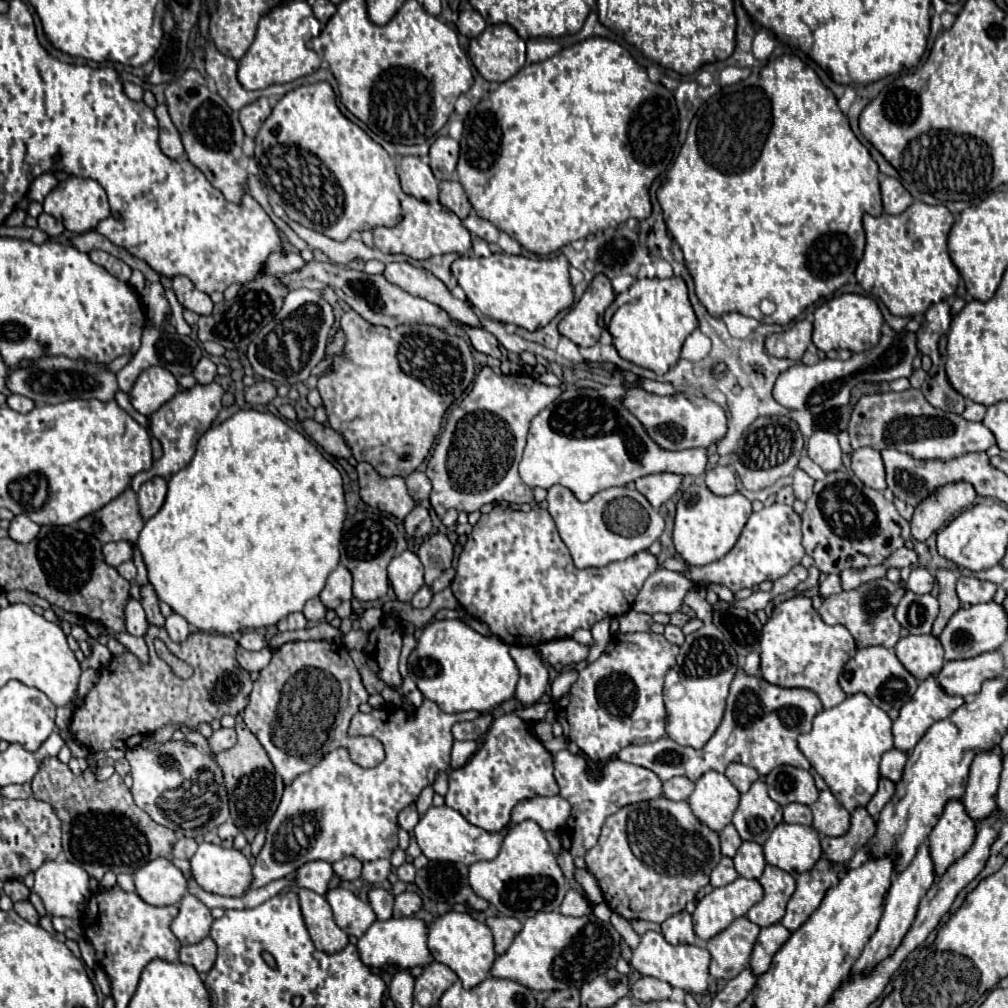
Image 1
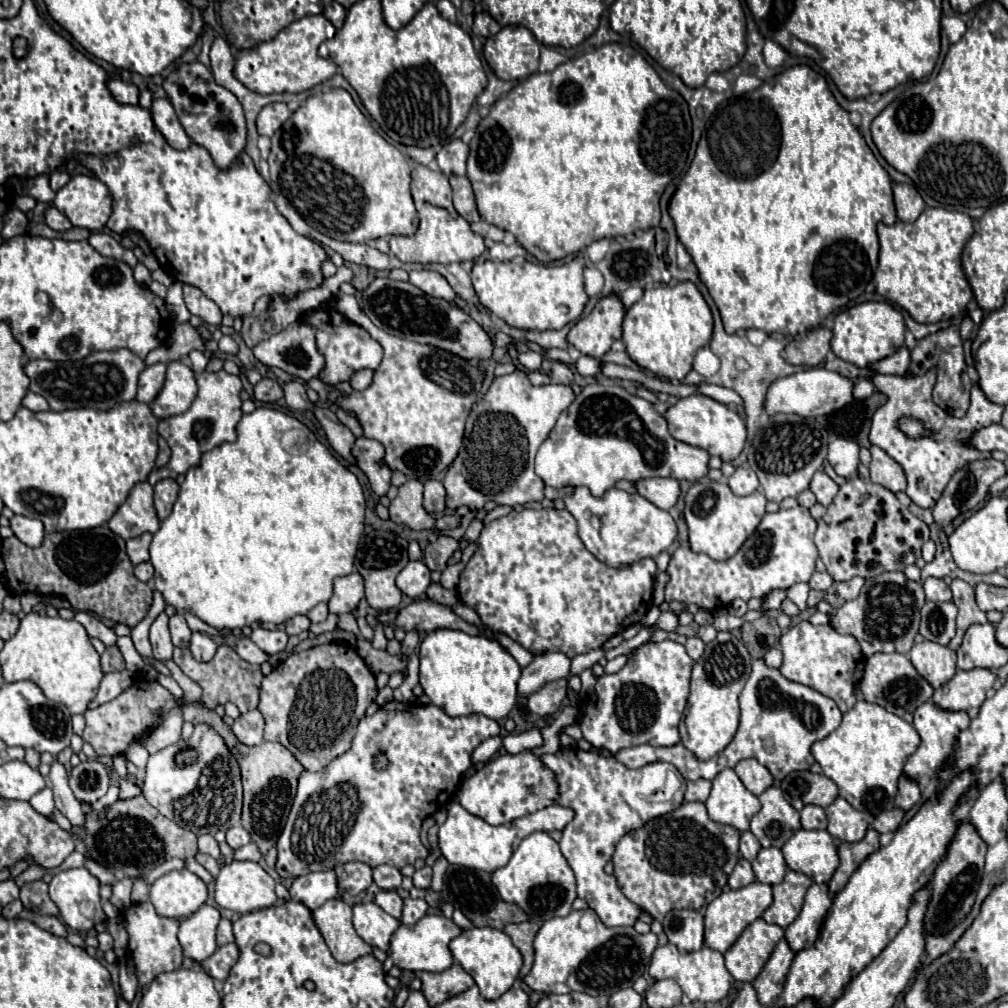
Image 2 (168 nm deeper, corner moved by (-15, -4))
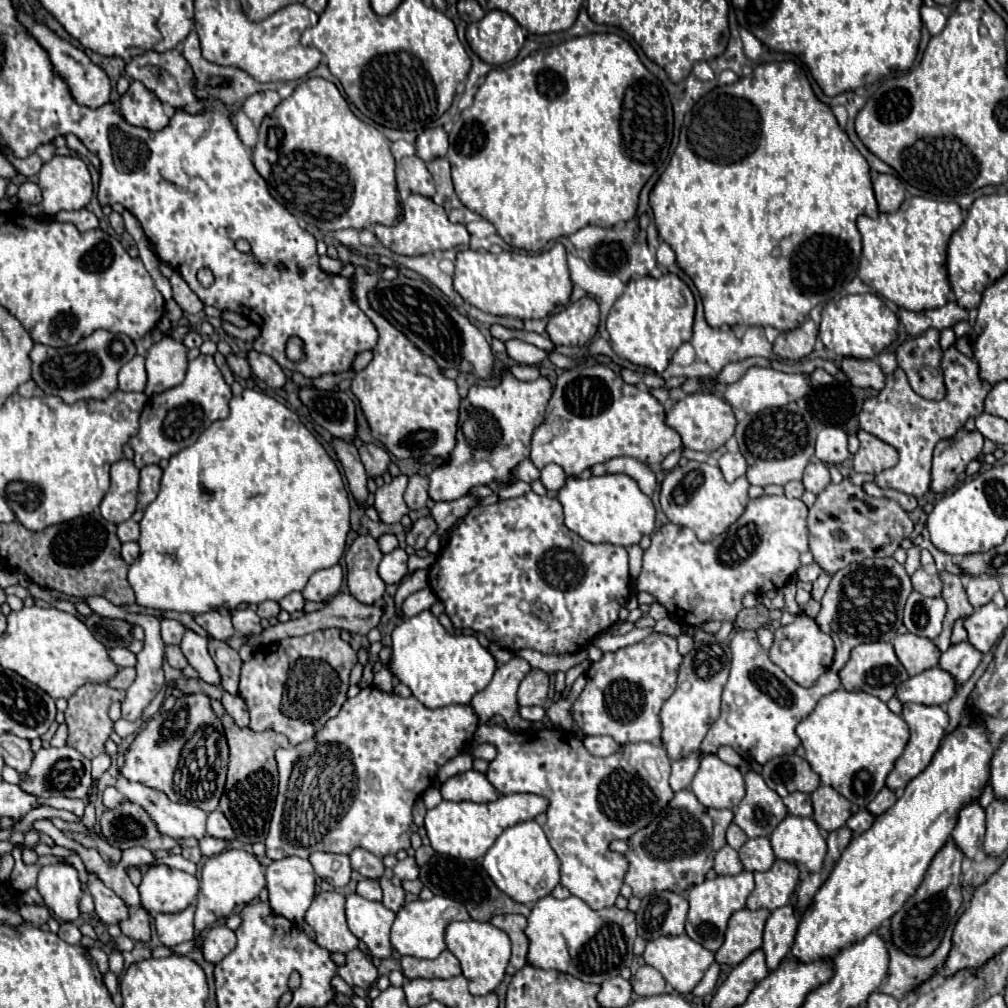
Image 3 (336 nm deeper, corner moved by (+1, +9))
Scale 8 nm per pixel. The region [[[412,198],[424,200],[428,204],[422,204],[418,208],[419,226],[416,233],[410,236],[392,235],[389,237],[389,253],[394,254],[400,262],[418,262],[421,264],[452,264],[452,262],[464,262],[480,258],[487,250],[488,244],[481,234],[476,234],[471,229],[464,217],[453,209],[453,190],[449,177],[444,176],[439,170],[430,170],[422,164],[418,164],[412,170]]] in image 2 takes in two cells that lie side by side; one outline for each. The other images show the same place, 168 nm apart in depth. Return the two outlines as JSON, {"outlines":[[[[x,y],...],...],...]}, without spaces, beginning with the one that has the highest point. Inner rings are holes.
{"outlines":[[[[418,164],[412,170],[412,198],[424,200],[432,206],[453,211],[453,190],[449,177],[444,176],[439,170],[430,170],[422,164]]],[[[422,204],[418,208],[419,226],[416,233],[410,236],[392,235],[389,237],[389,253],[394,254],[400,262],[418,262],[421,264],[452,264],[452,262],[464,262],[480,258],[487,250],[488,244],[481,234],[476,234],[471,229],[464,217],[457,214],[455,210],[449,211],[445,208]]]]}

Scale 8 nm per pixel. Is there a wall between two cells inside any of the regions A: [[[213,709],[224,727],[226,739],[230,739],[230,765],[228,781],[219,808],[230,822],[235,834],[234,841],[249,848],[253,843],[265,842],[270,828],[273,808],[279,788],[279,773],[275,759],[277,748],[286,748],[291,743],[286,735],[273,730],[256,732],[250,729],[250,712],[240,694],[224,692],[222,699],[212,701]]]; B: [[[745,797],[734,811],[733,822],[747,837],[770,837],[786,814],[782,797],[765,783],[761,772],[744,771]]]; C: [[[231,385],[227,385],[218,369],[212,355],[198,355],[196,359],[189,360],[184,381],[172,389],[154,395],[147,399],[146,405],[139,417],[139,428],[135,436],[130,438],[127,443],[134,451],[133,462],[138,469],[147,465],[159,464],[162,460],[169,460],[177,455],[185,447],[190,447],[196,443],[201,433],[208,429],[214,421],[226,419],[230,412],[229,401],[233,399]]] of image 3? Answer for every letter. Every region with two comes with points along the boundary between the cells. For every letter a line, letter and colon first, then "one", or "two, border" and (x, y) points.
A: two, border (220, 700), (221, 705), (236, 723), (240, 726), (248, 726)
B: one
C: one

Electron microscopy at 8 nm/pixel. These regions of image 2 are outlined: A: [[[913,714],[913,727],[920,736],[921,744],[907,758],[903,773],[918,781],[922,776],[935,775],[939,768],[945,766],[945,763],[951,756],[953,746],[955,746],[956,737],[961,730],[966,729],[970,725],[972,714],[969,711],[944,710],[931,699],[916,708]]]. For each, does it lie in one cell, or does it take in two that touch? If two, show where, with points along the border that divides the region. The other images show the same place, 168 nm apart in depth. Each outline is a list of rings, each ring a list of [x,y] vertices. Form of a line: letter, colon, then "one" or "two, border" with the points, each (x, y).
A: one

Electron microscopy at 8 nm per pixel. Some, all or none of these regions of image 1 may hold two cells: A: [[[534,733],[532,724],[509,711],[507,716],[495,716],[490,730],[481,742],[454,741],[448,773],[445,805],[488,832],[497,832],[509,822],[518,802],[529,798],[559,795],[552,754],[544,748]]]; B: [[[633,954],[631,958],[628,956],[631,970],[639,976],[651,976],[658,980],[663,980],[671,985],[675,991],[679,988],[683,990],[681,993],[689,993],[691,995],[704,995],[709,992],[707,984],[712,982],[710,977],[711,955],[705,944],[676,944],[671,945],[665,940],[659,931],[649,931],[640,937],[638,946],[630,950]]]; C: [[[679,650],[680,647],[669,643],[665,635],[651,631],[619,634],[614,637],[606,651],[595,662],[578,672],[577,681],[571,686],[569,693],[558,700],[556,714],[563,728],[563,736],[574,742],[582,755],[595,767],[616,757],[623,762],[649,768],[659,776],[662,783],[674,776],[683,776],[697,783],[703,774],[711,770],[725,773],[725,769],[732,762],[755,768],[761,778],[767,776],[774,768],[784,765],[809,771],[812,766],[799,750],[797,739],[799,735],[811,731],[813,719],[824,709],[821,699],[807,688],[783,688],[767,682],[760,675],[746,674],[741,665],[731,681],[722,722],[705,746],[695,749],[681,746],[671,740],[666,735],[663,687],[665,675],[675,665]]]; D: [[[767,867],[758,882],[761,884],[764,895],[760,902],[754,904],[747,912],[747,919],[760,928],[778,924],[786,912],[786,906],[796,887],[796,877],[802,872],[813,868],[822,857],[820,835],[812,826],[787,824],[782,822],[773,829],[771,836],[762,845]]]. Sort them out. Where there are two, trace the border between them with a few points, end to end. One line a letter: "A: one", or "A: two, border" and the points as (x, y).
A: two, border (480, 742), (466, 762), (460, 767), (450, 769)
B: one
C: two, border (666, 735), (659, 737), (655, 741), (625, 745), (616, 756)
D: two, border (767, 865), (776, 865), (795, 877)

